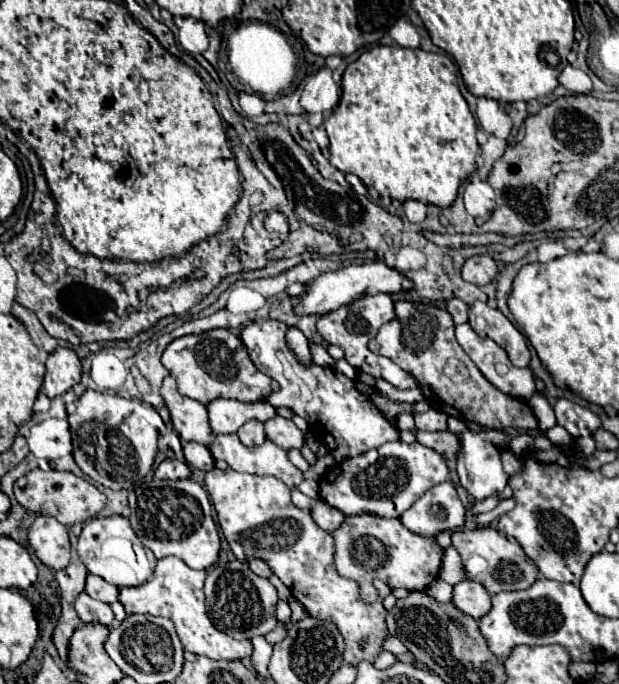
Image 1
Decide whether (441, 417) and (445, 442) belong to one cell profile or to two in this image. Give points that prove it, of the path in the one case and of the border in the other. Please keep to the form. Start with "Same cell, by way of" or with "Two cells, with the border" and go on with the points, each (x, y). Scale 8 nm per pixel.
Two cells, with the border (416, 430), (420, 430), (424, 433), (429, 433), (436, 431), (445, 431), (448, 429)

